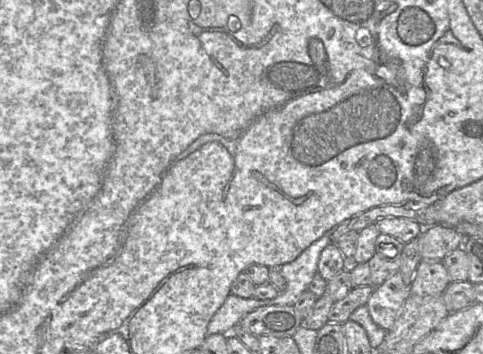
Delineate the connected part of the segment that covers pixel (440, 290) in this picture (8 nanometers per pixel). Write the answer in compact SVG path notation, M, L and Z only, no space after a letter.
M421 260L410 283L410 293L419 296L443 295L451 283L442 261Z

